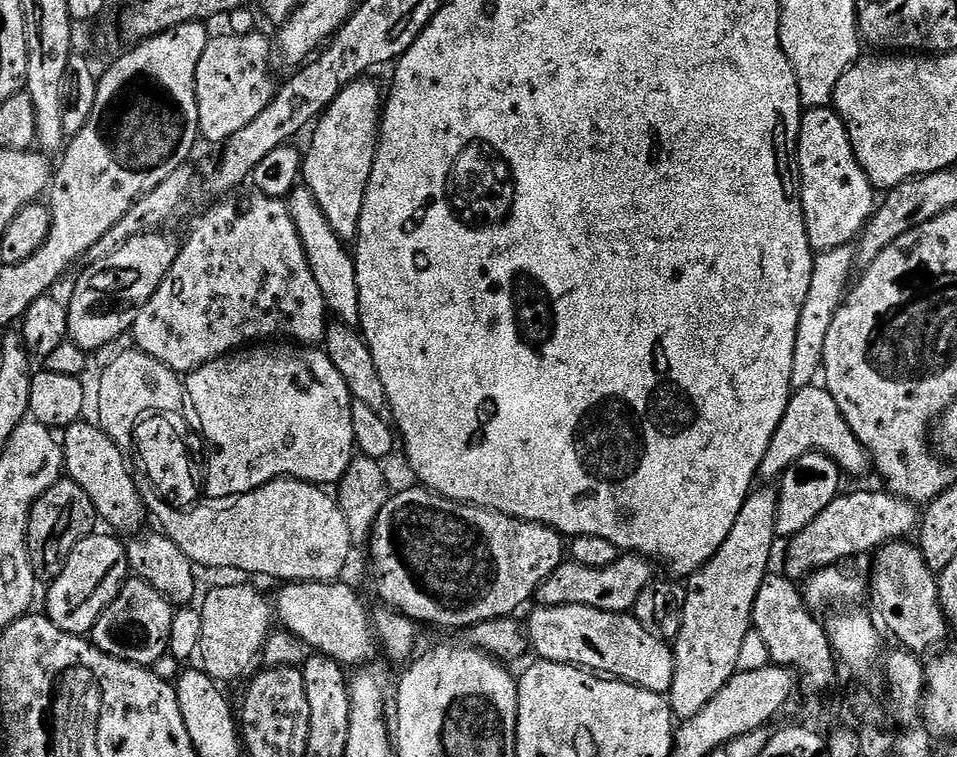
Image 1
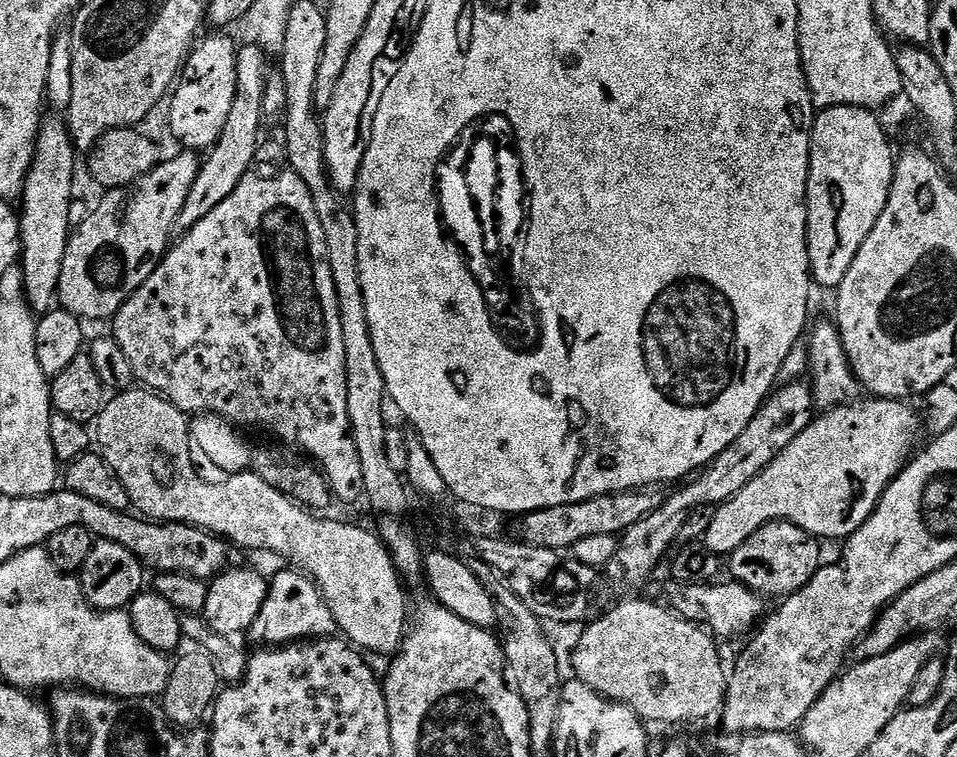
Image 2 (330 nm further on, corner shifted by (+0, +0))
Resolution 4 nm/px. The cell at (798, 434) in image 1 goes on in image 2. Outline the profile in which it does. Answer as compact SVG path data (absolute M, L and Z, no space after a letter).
M861 398L854 404L843 404L837 408L821 411L813 419L812 424L806 426L806 430L802 430L802 434L798 434L798 438L794 438L794 442L790 442L790 446L786 446L786 450L782 450L782 454L778 454L778 458L774 458L774 462L770 462L770 466L766 466L766 470L762 470L762 474L758 474L758 478L746 482L746 486L742 486L742 490L738 490L738 494L734 494L734 498L730 498L726 503L716 508L714 522L710 522L710 530L706 530L702 541L704 545L717 556L727 557L734 550L738 550L738 546L742 546L742 542L746 542L746 538L750 538L750 534L754 534L759 528L770 523L771 520L789 520L794 526L806 530L810 535L824 542L827 540L837 540L837 542L847 540L849 536L854 535L860 529L862 522L866 522L866 518L870 518L872 511L880 505L882 494L888 489L892 479L904 469L904 465L914 455L912 447L916 444L916 435L919 434L920 428L922 432L922 420L921 417L920 420L916 417L916 412L910 405L911 403L902 400Z

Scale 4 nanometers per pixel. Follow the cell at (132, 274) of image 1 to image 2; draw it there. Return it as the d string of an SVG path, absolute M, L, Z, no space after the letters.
M241 43L236 49L236 93L234 106L230 106L230 114L226 117L226 126L218 138L216 145L207 153L198 178L190 190L190 198L186 198L186 206L182 206L182 214L178 214L176 228L181 233L189 232L214 206L222 206L230 194L242 182L244 177L253 171L252 163L256 160L256 151L260 148L260 124L265 123L263 114L263 94L266 91L267 76L270 71L269 53L256 45Z

